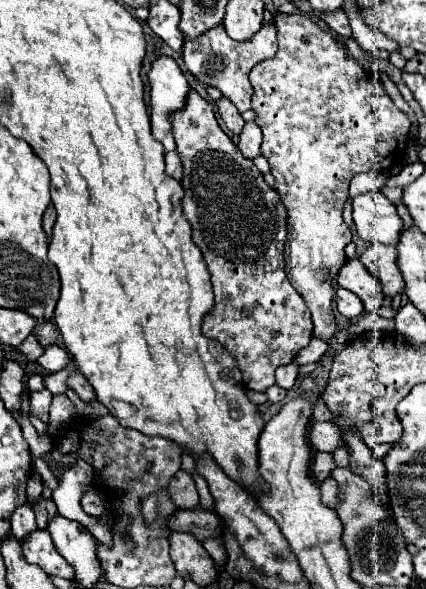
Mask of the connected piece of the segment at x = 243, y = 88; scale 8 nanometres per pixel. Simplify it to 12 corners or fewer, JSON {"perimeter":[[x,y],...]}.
{"perimeter":[[274,23],[250,41],[224,27],[184,41],[186,69],[240,113],[250,109],[248,73],[274,57]]}

